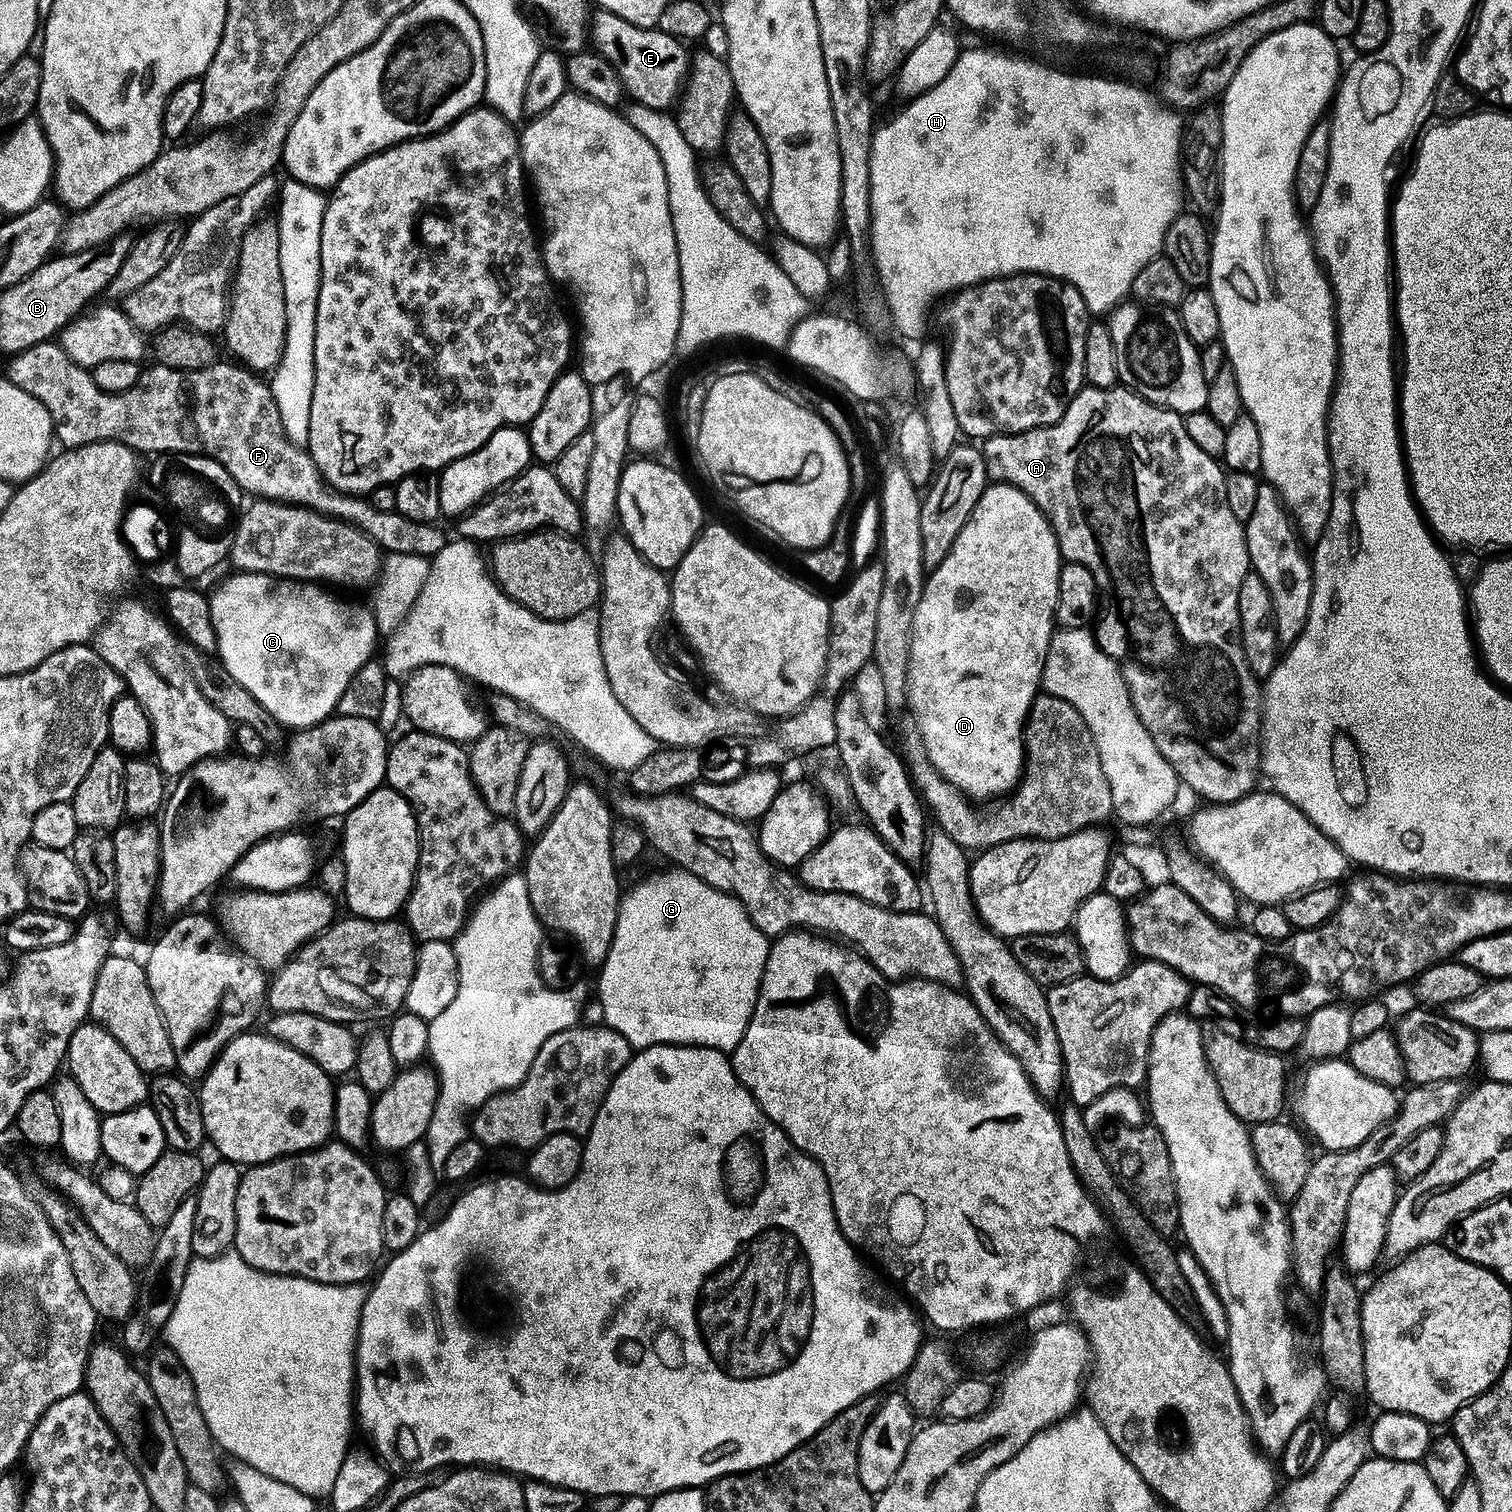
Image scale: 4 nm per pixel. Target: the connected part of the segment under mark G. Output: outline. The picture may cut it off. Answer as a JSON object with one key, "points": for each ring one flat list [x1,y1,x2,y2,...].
{"points":[[671,870,664,872,661,876,652,876,644,880,632,893,625,895,620,902,620,913,618,914,618,926,614,934,614,942,610,946,610,954,606,958,604,967,599,969,600,976,600,1008,604,1011,603,1023,613,1028,626,1042,630,1042,633,1050,656,1048,659,1044,676,1044,680,1048,709,1048,718,1050,725,1054,735,1052,736,1048,746,1038,746,1030,752,1025,754,1010,758,1006,762,978,766,974,766,962,772,953,772,944,769,937,754,926,750,914,730,894,722,890,714,890,706,882,702,882,697,876,691,876,683,870]]}

